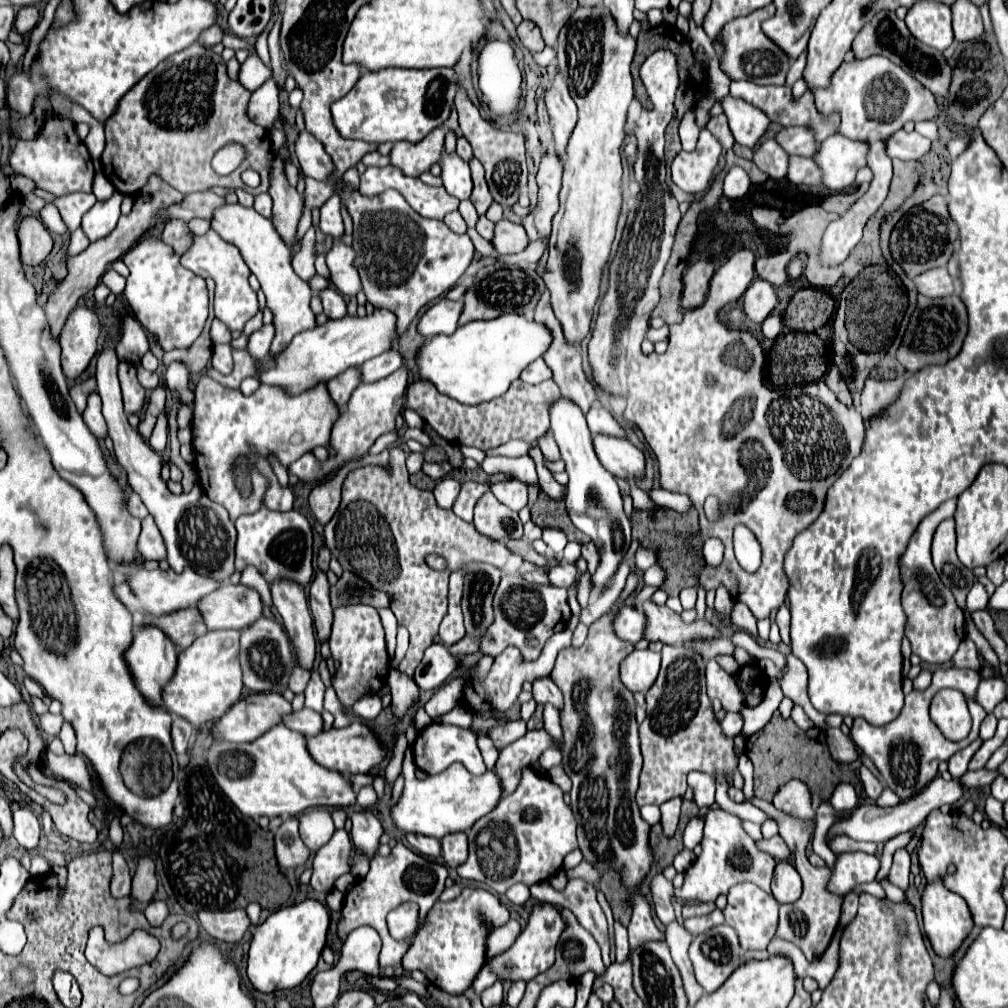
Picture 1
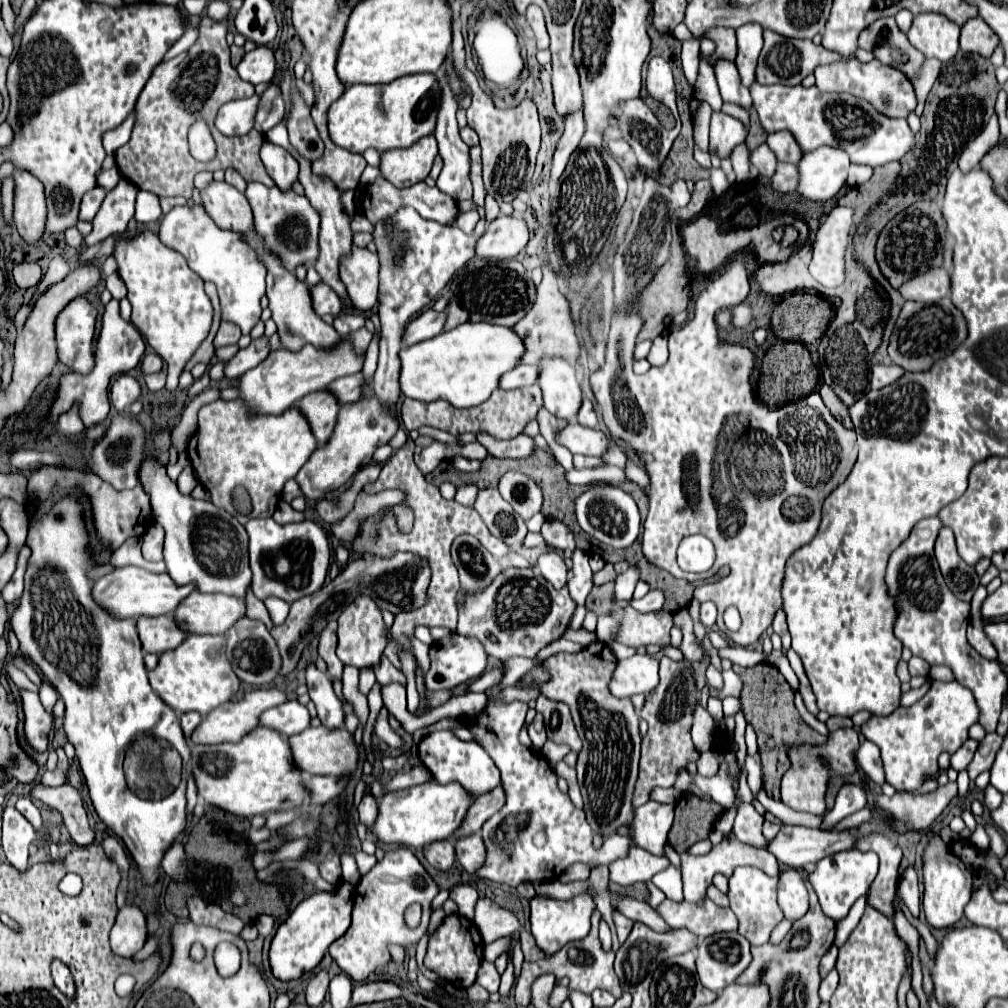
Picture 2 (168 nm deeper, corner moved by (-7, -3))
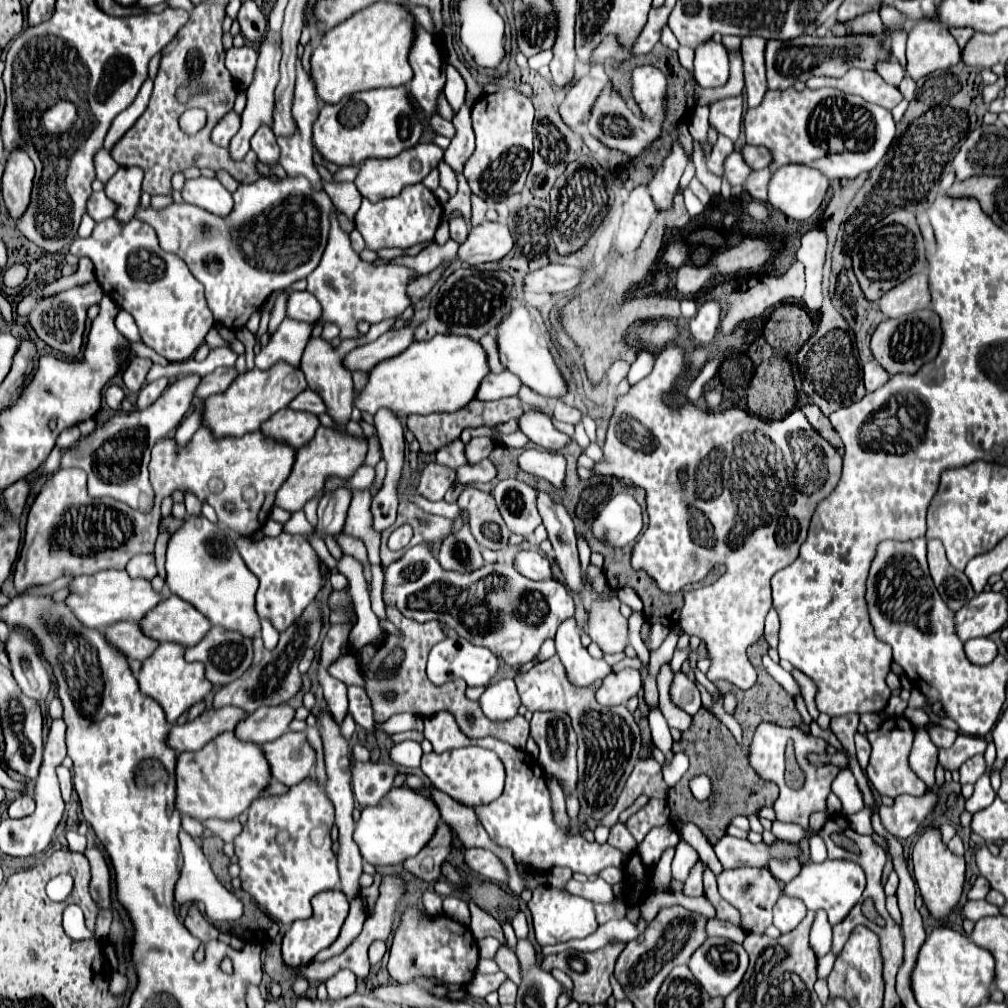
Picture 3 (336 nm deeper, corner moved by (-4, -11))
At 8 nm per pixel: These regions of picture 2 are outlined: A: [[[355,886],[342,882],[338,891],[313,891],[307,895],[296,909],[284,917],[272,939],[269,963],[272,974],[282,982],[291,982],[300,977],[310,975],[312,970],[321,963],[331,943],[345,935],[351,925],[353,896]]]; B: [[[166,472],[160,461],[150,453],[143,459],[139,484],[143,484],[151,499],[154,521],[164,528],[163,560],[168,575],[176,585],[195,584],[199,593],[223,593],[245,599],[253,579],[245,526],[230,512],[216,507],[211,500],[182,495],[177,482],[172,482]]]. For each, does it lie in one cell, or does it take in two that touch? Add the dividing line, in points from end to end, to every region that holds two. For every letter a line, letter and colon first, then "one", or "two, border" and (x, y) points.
A: one
B: one

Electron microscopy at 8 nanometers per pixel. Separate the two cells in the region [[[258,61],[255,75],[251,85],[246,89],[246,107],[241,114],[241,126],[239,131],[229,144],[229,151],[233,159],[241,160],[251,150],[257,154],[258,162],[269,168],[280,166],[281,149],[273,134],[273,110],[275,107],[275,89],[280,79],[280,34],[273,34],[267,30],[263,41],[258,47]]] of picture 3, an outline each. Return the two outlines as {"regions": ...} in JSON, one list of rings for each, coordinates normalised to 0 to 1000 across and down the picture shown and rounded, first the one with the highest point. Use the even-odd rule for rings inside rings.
{"regions":[[[[265,30],[261,41],[256,47],[256,61],[253,74],[249,84],[244,88],[244,106],[239,113],[239,125],[237,130],[227,143],[227,150],[231,158],[239,159],[245,151],[248,150],[248,140],[254,130],[259,125],[267,127],[271,126],[271,109],[273,106],[273,88],[278,78],[278,59],[280,52],[278,48],[278,34],[271,34],[269,30]]],[[[259,125],[249,137],[248,148],[255,153],[256,161],[264,166],[278,165],[279,148],[270,127]]]]}

